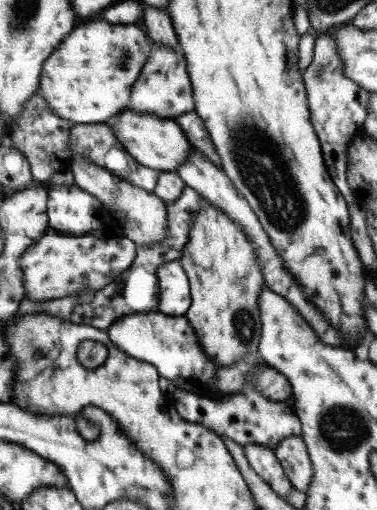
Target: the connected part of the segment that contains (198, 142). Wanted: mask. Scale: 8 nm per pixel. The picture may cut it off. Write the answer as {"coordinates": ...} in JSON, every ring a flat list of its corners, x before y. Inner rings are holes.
{"coordinates":[[194,110,174,116,172,121,179,126,179,130,185,134,185,138,188,139,189,145,193,146,193,149,197,149,201,155,205,155,205,159,213,163,217,169,221,169,219,156,215,153,206,128]]}

